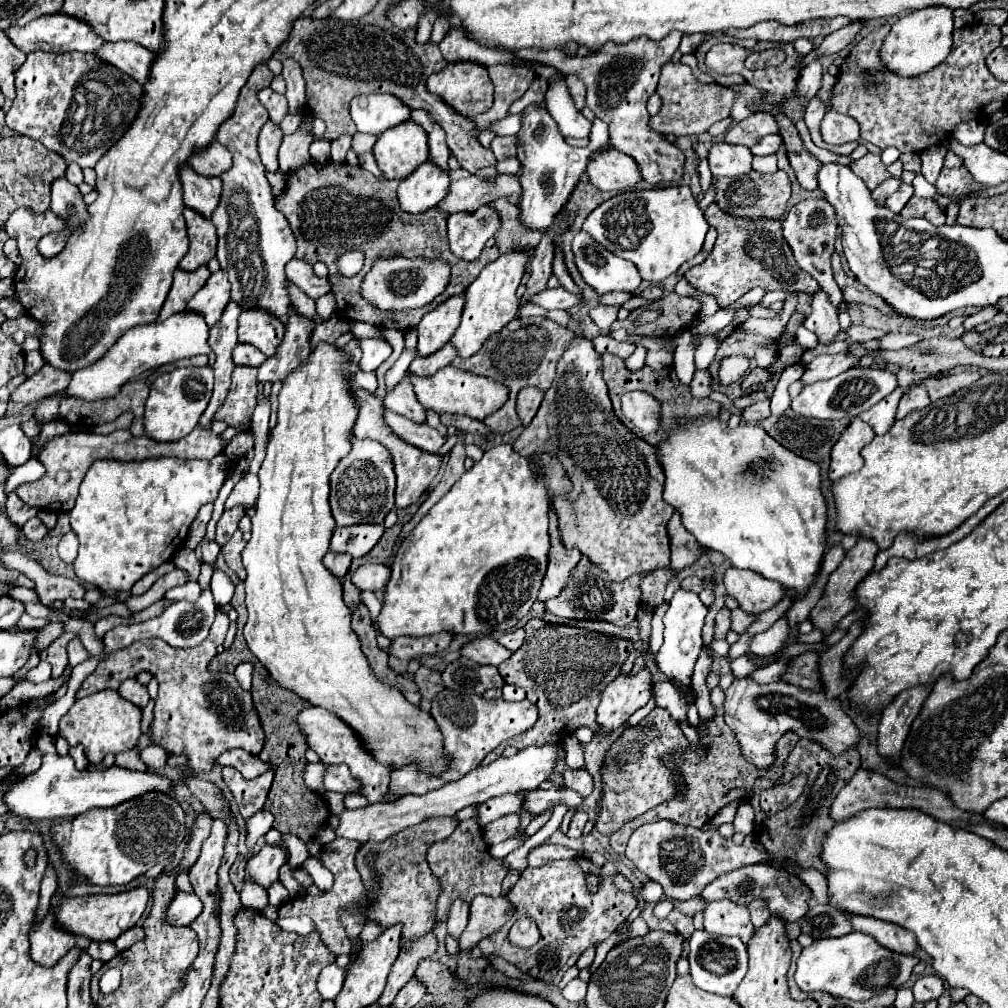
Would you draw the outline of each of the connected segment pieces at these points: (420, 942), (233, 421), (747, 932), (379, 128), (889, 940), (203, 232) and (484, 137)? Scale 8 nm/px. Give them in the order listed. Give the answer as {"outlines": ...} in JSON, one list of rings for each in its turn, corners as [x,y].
{"outlines":[[[[428,933],[428,935],[424,935],[424,937],[420,937],[420,939],[412,941],[412,943],[406,943],[400,949],[400,955],[398,955],[398,959],[392,965],[386,989],[380,995],[378,1005],[388,1007],[394,1001],[396,993],[412,979],[418,963],[422,959],[426,959],[426,957],[432,957],[436,953],[436,949],[438,949],[438,943],[436,943],[434,933]]],[[[236,367],[232,371],[232,385],[224,399],[224,405],[216,411],[214,421],[226,421],[228,425],[240,425],[252,419],[252,411],[256,407],[256,369],[252,367]]],[[[728,899],[708,903],[704,911],[704,929],[714,935],[736,935],[744,943],[750,941],[750,937],[756,933],[748,907],[730,903]]],[[[358,95],[350,103],[350,115],[360,133],[380,135],[410,119],[408,105],[394,95]]],[[[852,915],[850,921],[856,931],[872,935],[882,947],[888,947],[890,951],[896,951],[902,955],[914,955],[918,949],[916,937],[910,931],[904,931],[904,927],[898,927],[894,923],[886,923],[874,917],[862,917],[862,915]]],[[[184,209],[184,219],[188,227],[190,251],[180,261],[182,271],[196,271],[196,267],[206,265],[212,257],[216,257],[216,227],[212,221],[204,219],[192,209]]],[[[492,65],[492,67],[488,67],[488,73],[490,73],[490,79],[494,83],[494,105],[490,111],[474,117],[476,127],[482,129],[478,141],[484,147],[490,147],[492,139],[496,137],[488,129],[488,125],[504,119],[508,115],[508,107],[526,93],[532,79],[536,77],[532,69],[512,67],[512,65]]]]}

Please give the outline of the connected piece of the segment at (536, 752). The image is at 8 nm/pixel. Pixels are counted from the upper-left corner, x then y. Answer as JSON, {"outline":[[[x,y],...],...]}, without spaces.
{"outline":[[[548,743],[542,747],[526,747],[522,751],[518,751],[514,757],[500,757],[490,765],[482,765],[476,769],[474,777],[472,773],[466,773],[464,777],[460,777],[458,781],[446,783],[440,789],[432,789],[426,795],[404,795],[394,803],[372,803],[364,809],[354,809],[354,811],[344,811],[340,815],[340,827],[336,831],[338,837],[346,837],[346,839],[354,839],[358,843],[366,843],[366,841],[384,841],[386,837],[408,829],[416,823],[422,823],[424,819],[430,817],[452,817],[456,815],[460,809],[468,807],[468,805],[480,805],[492,797],[500,797],[506,793],[516,793],[522,789],[536,789],[544,779],[542,771],[544,765],[548,769],[548,777],[554,771],[554,765],[558,761],[558,753],[560,747],[564,747],[564,743]]]}

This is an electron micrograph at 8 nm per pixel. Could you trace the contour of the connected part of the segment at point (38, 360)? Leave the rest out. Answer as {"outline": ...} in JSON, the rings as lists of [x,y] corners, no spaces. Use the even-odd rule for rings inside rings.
{"outline":[[[30,351],[30,353],[26,353],[26,369],[24,369],[24,373],[26,373],[28,377],[34,375],[42,365],[44,365],[44,359],[40,357],[38,351]]]}

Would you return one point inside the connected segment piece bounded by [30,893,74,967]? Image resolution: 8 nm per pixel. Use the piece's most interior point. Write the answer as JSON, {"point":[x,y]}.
{"point":[48,943]}

